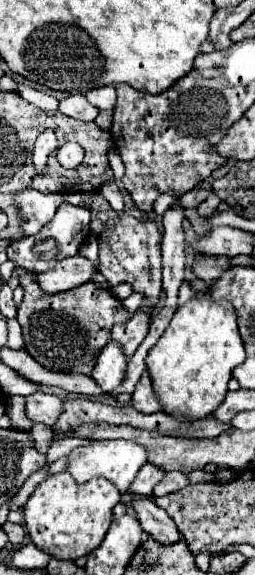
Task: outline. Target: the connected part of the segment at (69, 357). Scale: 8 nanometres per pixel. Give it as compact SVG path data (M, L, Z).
M19 275L19 279L25 297L17 307L17 321L23 327L25 349L37 363L53 371L91 375L97 355L111 339L111 327L133 317L109 289L97 289L93 283L49 295L39 289L31 275Z

